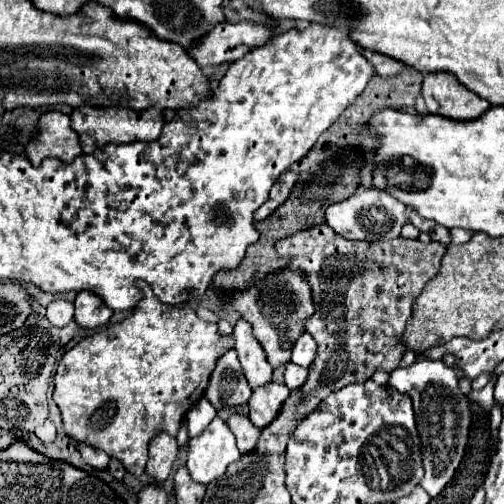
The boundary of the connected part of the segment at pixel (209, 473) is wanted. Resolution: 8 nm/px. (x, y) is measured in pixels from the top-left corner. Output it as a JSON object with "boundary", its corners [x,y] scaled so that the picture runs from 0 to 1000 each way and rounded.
{"boundary":[[[427,827],[399,863],[375,871],[367,927],[383,954],[415,962],[435,950],[458,919],[474,915],[474,907],[466,863],[438,827]]]}

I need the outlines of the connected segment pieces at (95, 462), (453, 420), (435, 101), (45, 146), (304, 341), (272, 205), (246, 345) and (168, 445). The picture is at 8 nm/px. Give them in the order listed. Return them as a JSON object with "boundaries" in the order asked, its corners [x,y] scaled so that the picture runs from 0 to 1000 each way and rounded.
{"boundaries":[[[[157,883],[157,899],[161,899],[165,915],[169,915],[177,927],[196,931],[196,935],[216,931],[216,915],[220,915],[220,911],[216,911],[212,899],[204,899],[200,891],[181,891],[181,887],[173,887],[173,883]]],[[[827,712],[815,728],[784,732],[772,744],[772,764],[780,764],[792,780],[808,780],[819,792],[823,835],[835,867],[835,911],[839,911],[839,950],[835,966],[867,986],[879,966],[903,942],[927,887],[931,855],[935,855],[935,804],[927,788],[911,772],[911,740],[903,728],[887,728],[875,712]]],[[[847,145],[835,188],[859,228],[899,240],[938,240],[974,212],[946,185],[911,169],[903,153],[891,153],[891,145]]],[[[97,220],[77,232],[73,268],[50,288],[50,308],[65,327],[77,327],[93,312],[141,323],[153,308],[161,308],[157,276],[137,244],[137,228],[121,220]]],[[[601,661],[601,669],[593,669],[585,692],[581,692],[581,704],[577,704],[577,720],[585,724],[597,724],[597,728],[613,728],[621,720],[629,704],[629,681],[625,673],[617,673],[613,661]]],[[[565,339],[565,343],[554,351],[554,359],[542,367],[542,375],[538,375],[538,383],[534,383],[534,395],[510,415],[506,438],[530,435],[554,407],[562,407],[565,395],[573,391],[573,383],[577,383],[577,375],[581,375],[585,363],[589,363],[589,347],[577,343],[577,339]]],[[[474,633],[470,645],[462,649],[462,665],[466,665],[462,692],[470,696],[470,708],[474,708],[474,720],[478,720],[478,732],[482,732],[482,744],[490,752],[494,768],[510,772],[518,764],[538,760],[542,728],[534,724],[514,677],[502,669],[498,645],[490,645],[490,637]]],[[[319,859],[296,883],[296,915],[288,938],[304,946],[308,958],[323,958],[339,942],[347,911],[351,911],[351,875],[331,859]]]]}

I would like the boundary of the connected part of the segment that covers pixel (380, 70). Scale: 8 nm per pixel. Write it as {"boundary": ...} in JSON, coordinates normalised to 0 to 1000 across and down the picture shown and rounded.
{"boundary":[[[712,97],[712,105],[740,129],[744,145],[764,153],[764,149],[788,149],[804,129],[768,113],[768,109],[756,109],[756,105],[744,105],[744,101],[728,101],[728,97]]]}

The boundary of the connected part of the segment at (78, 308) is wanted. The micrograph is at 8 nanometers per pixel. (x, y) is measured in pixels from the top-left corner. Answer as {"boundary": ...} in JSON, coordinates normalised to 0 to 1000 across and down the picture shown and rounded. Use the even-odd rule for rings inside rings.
{"boundary":[[[161,577],[149,593],[149,637],[161,649],[200,649],[216,637],[224,617],[204,601],[204,593],[181,577]]]}

